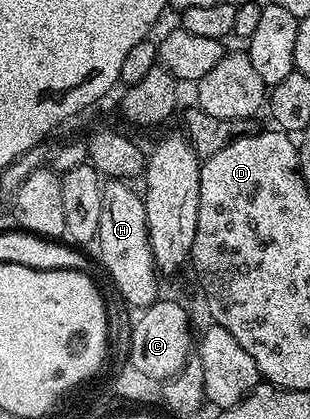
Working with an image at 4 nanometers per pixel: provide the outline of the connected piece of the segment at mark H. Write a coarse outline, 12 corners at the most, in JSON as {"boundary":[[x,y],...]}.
{"boundary":[[102,185],[97,254],[130,308],[158,301],[145,200]]}

